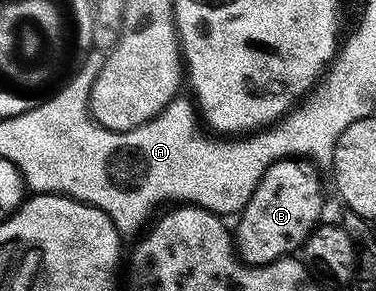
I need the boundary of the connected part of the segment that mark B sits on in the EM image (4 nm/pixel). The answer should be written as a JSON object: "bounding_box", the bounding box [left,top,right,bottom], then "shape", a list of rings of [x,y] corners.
{"bounding_box":[235,158,322,266],"shape":[[[304,158],[276,160],[265,171],[259,186],[239,213],[241,221],[237,224],[237,232],[235,228],[235,251],[244,263],[250,266],[270,264],[273,260],[288,257],[300,249],[306,238],[309,237],[309,233],[317,227],[322,219],[321,180],[317,175],[319,175],[318,169]]]}

